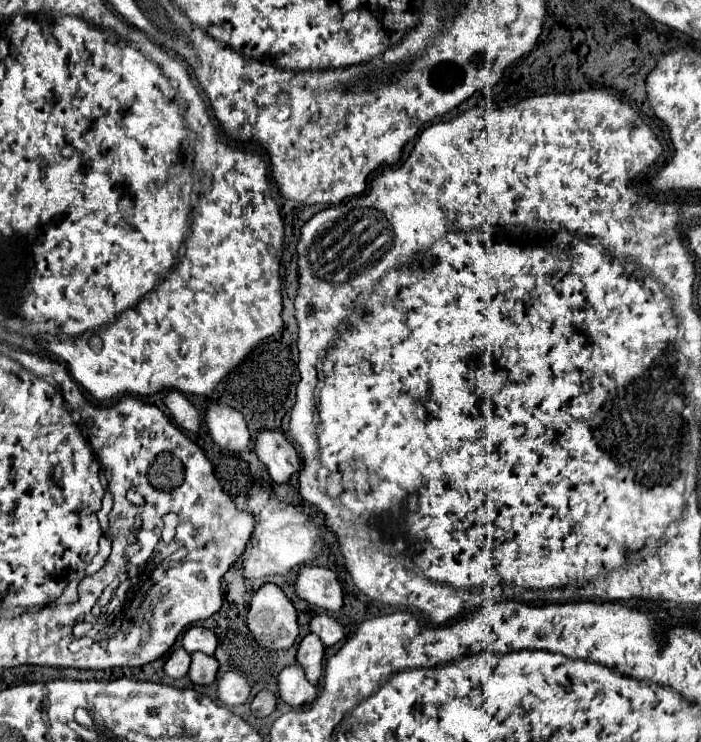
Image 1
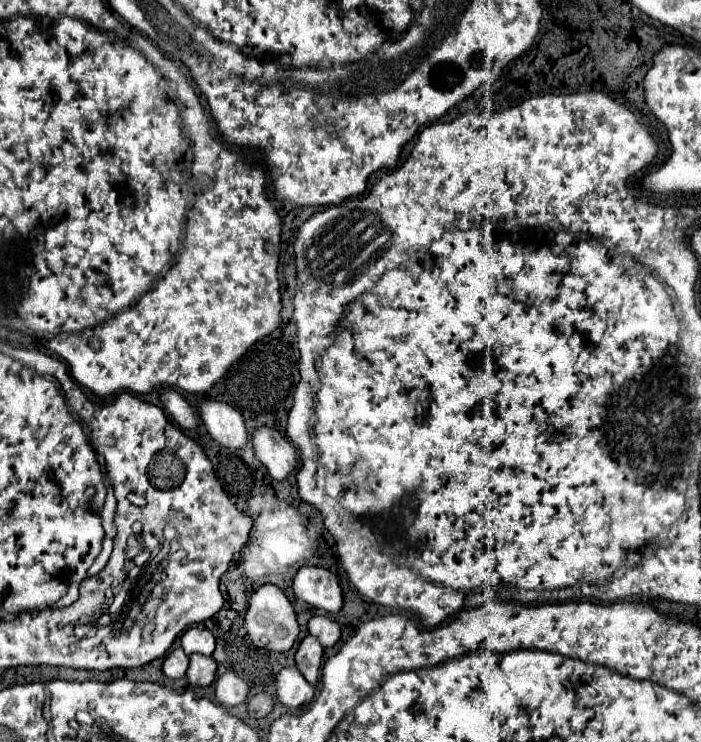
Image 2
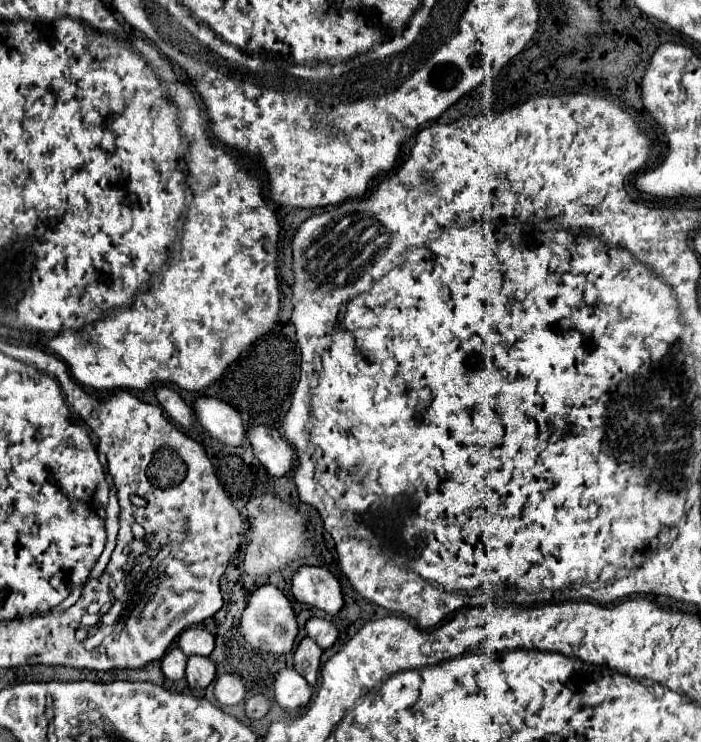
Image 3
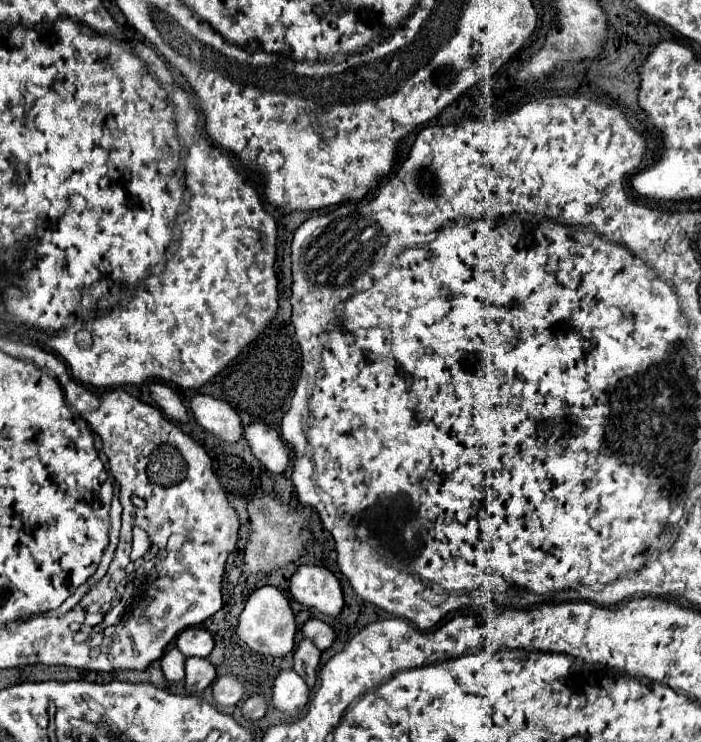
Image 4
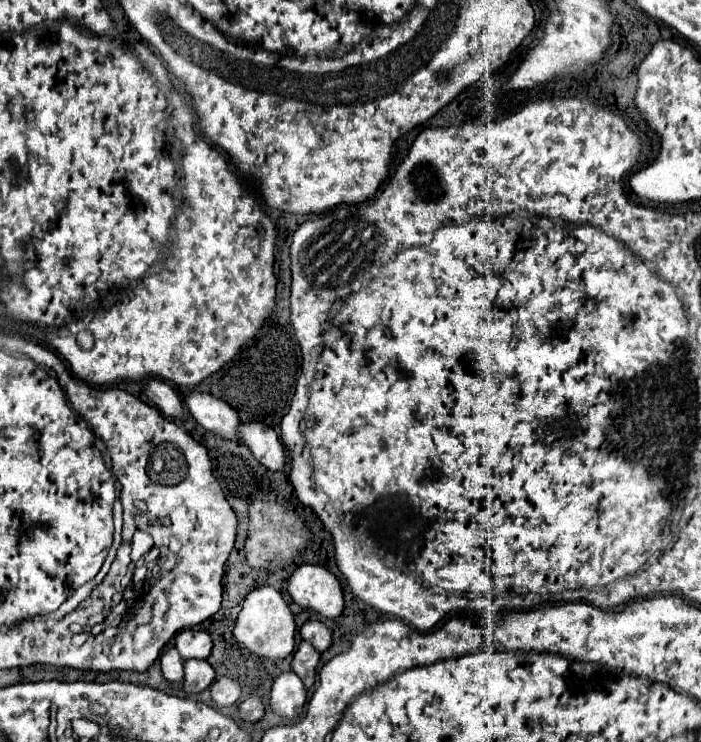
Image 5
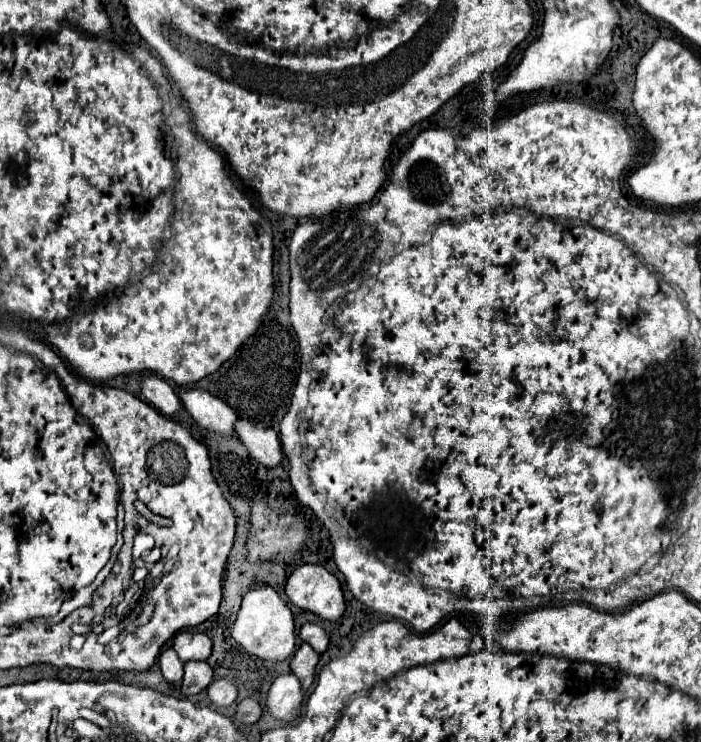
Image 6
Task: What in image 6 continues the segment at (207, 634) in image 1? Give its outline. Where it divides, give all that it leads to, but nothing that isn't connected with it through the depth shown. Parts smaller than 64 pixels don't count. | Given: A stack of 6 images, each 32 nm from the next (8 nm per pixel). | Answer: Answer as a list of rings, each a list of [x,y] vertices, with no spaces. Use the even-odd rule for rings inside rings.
[[[184,630],[174,636],[174,650],[182,662],[206,660],[212,652],[212,640],[204,632]]]

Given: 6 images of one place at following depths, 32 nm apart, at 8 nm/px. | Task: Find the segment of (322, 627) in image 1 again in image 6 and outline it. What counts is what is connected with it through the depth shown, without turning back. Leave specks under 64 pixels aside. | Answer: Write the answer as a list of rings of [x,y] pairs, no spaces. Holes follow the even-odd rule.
[[[308,622],[308,624],[304,624],[302,628],[300,628],[300,638],[304,640],[304,642],[308,642],[316,652],[324,652],[326,648],[328,648],[328,644],[330,644],[330,636],[328,636],[328,632],[320,626],[320,624],[312,624],[312,622]]]

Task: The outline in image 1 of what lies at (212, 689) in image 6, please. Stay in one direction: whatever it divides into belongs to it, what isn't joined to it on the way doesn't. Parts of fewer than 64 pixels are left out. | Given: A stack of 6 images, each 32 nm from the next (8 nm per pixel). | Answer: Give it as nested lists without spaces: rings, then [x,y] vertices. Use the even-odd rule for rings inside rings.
[[[236,670],[226,672],[218,682],[218,698],[226,706],[244,704],[250,698],[250,684],[248,684],[246,676]]]

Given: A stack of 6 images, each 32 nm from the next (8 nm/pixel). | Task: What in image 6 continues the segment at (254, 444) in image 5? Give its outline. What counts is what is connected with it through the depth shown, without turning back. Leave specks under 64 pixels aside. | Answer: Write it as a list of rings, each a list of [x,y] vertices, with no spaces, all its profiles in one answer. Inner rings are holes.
[[[238,420],[236,434],[240,442],[248,448],[248,452],[266,468],[276,468],[282,464],[284,450],[282,450],[282,444],[274,428],[262,422]]]

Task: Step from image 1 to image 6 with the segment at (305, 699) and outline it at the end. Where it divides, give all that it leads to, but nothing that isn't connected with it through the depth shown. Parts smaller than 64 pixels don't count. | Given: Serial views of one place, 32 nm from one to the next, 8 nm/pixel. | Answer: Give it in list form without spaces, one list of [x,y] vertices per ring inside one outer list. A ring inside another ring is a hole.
[[[290,672],[282,674],[274,680],[268,692],[268,712],[284,722],[292,722],[300,716],[302,712],[302,702],[304,702],[304,690],[300,680]]]

